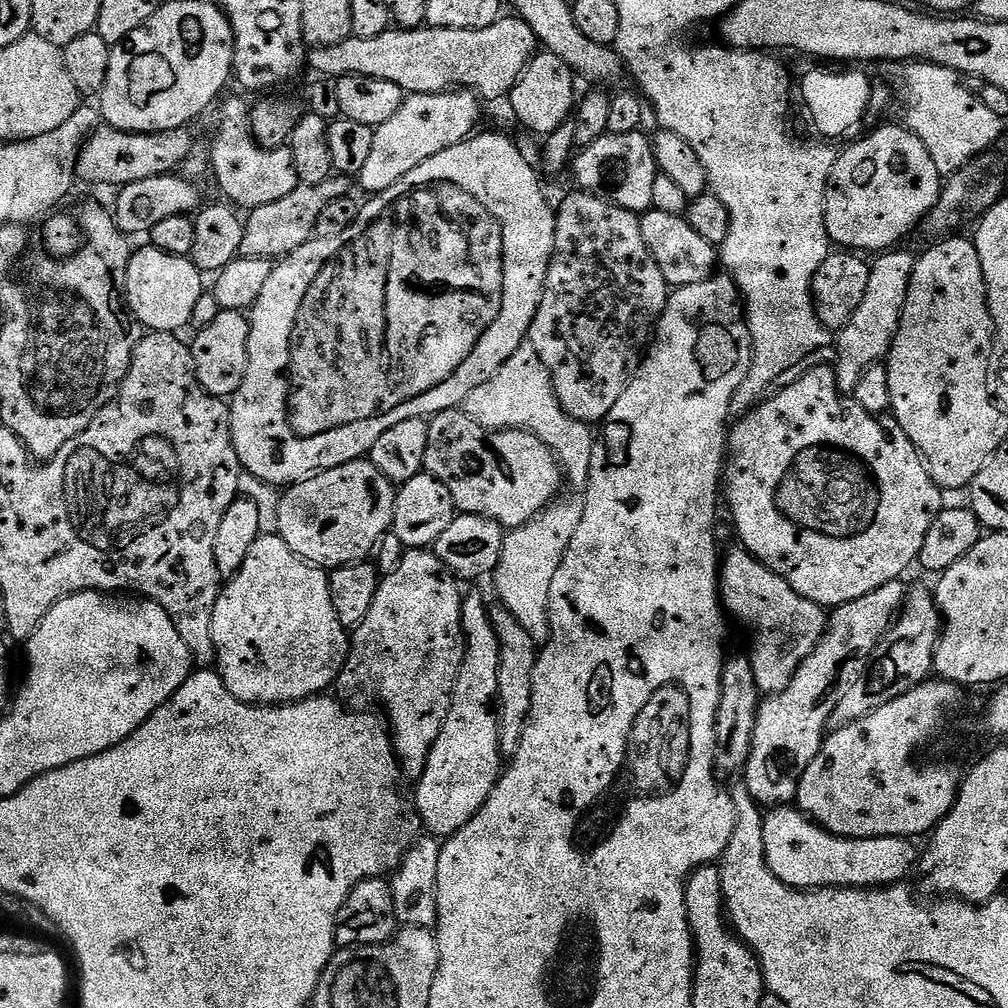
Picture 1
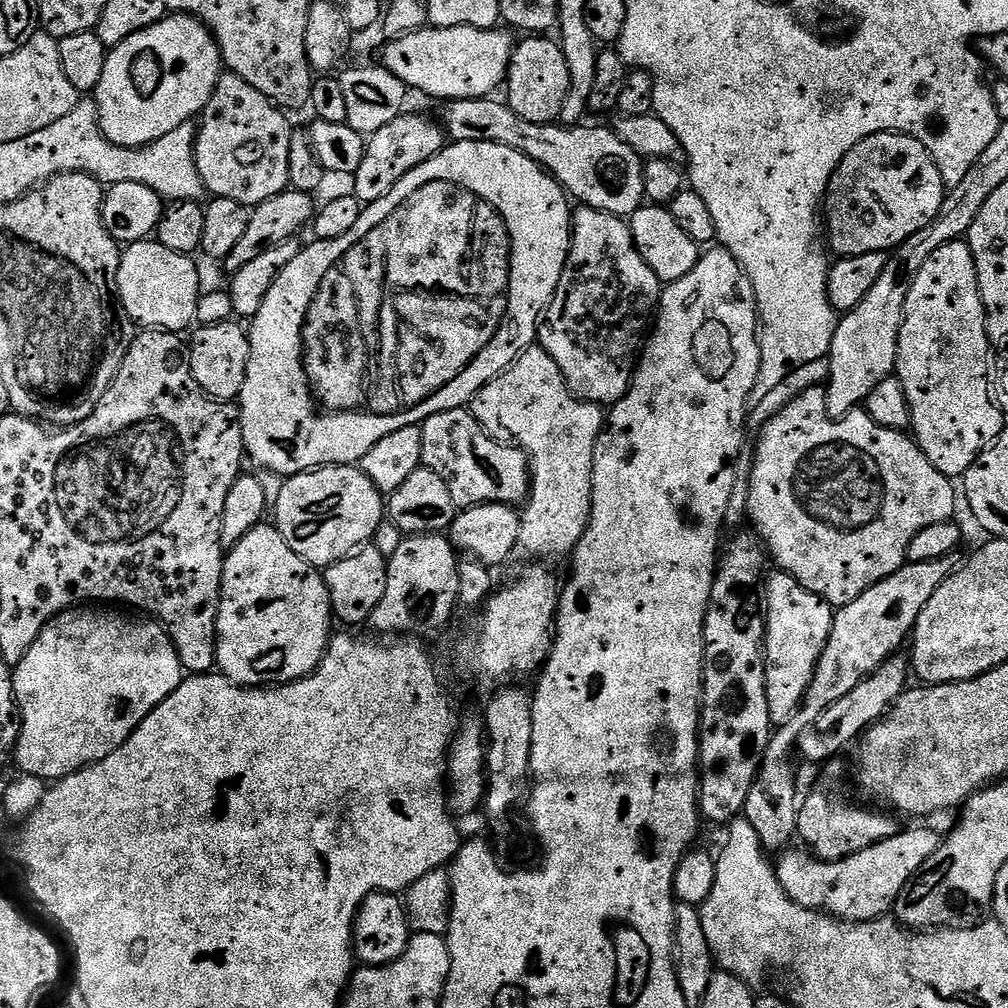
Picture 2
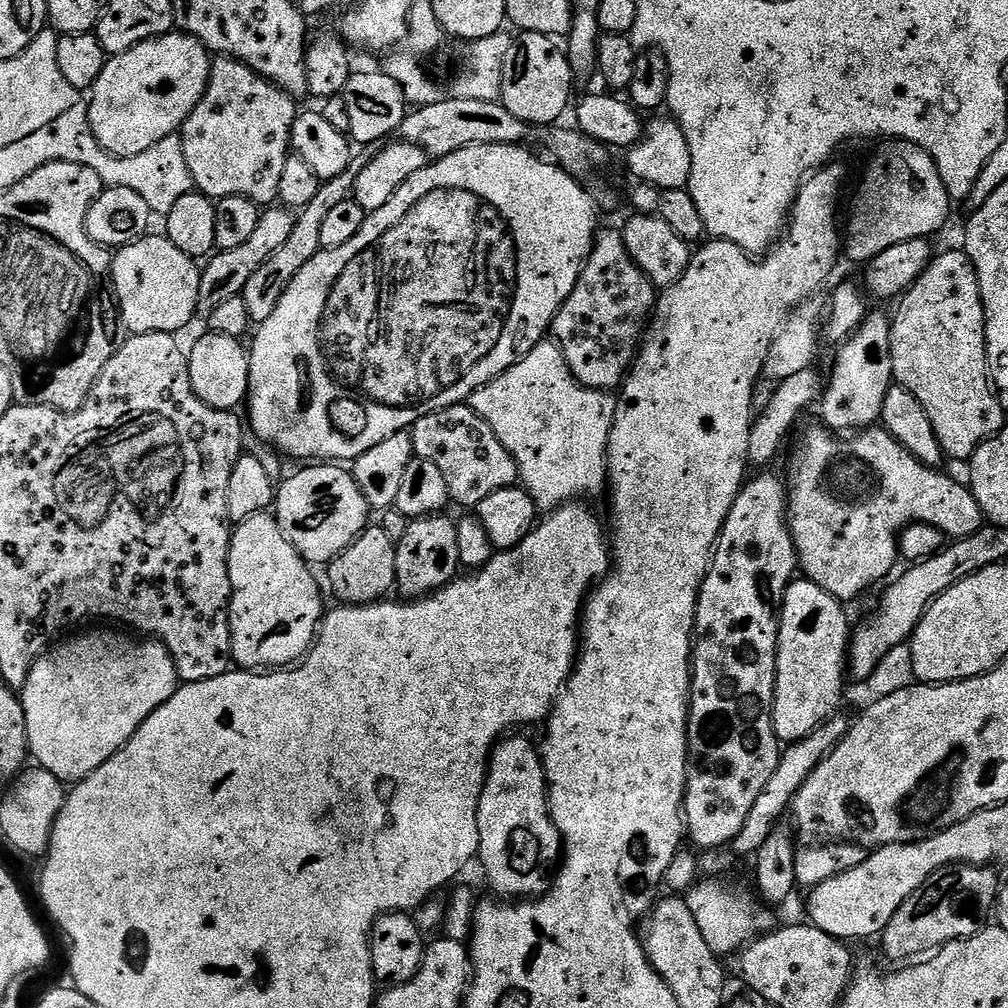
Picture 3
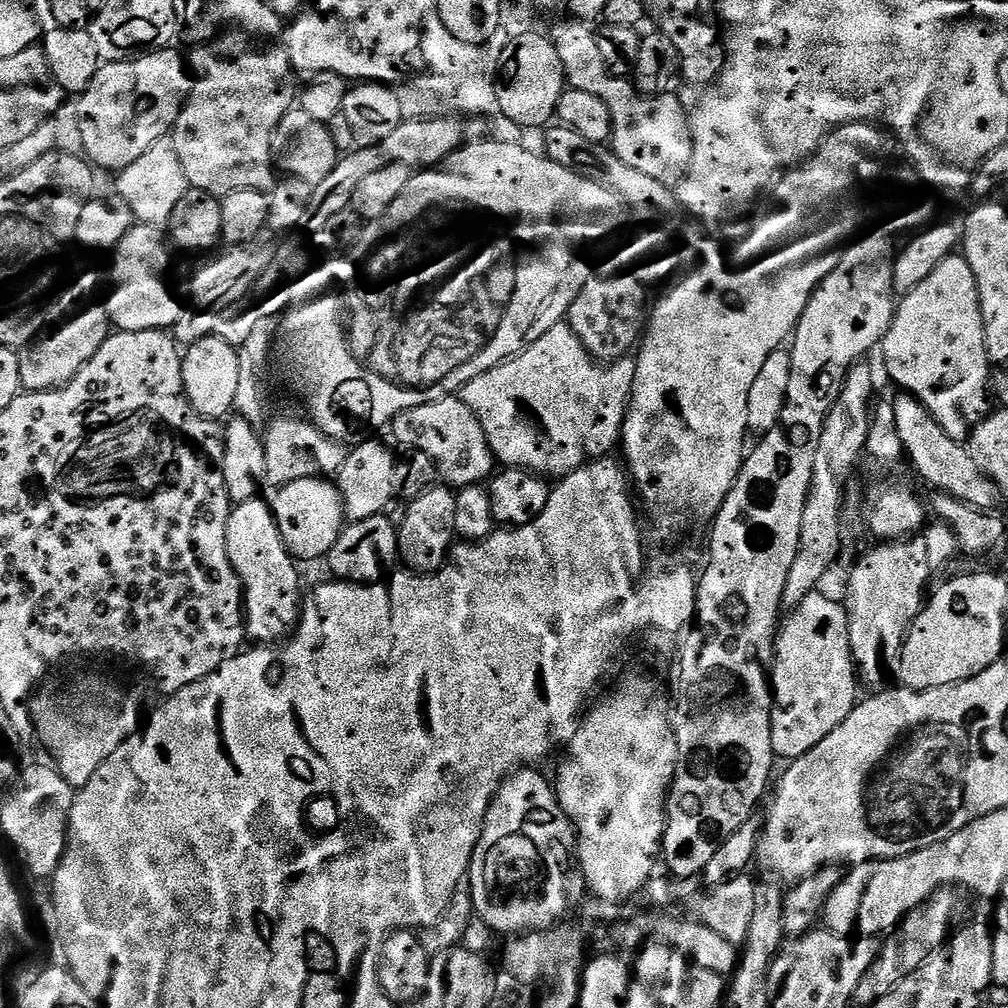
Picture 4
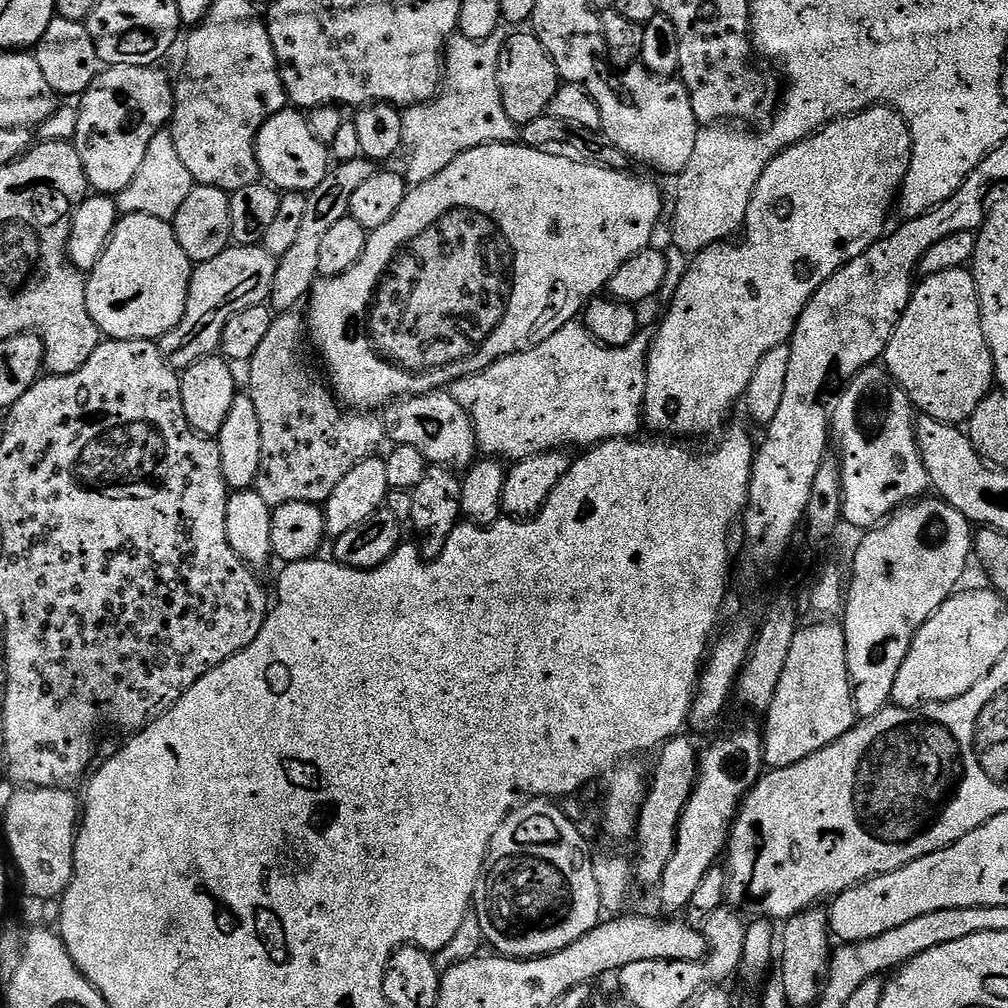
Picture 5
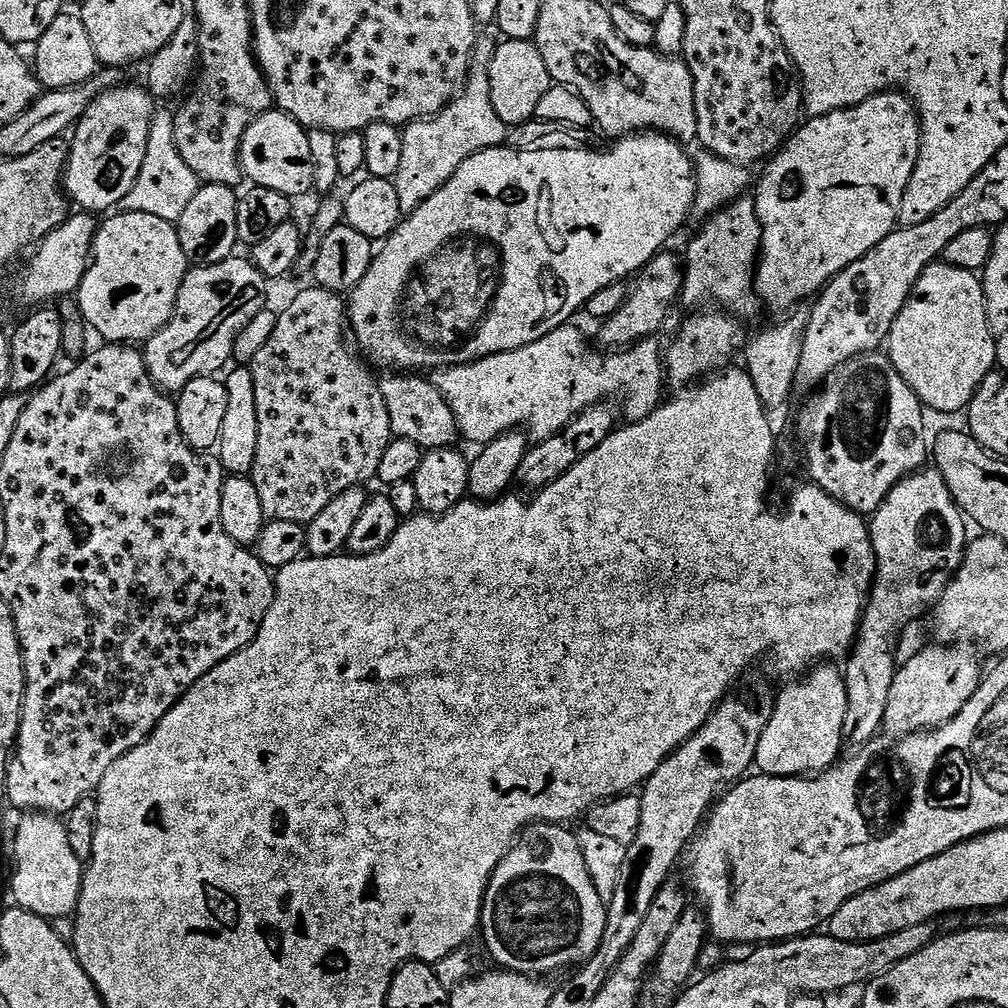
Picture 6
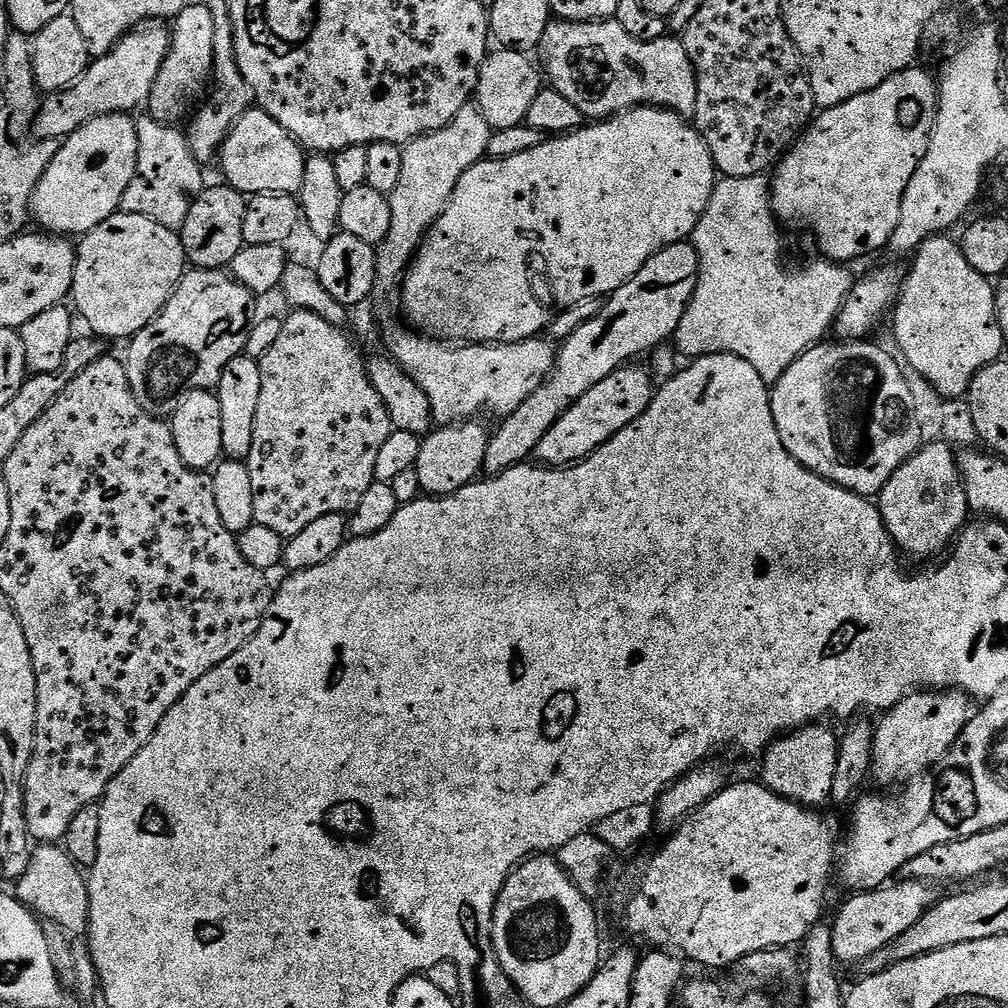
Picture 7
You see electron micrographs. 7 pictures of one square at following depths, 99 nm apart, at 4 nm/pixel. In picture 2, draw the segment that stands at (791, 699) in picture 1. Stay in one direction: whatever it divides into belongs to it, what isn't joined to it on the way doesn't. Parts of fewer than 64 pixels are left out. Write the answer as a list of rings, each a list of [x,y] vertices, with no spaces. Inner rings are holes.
[[[959,555],[943,556],[940,560],[905,563],[890,578],[867,588],[854,602],[835,609],[832,617],[830,638],[826,642],[826,650],[822,650],[820,661],[816,667],[816,677],[808,688],[803,704],[786,724],[779,725],[773,731],[764,752],[764,761],[756,775],[754,786],[744,803],[743,819],[754,826],[754,834],[758,834],[761,848],[776,854],[787,849],[796,836],[796,823],[800,813],[798,796],[796,800],[796,764],[792,761],[792,752],[797,751],[800,735],[820,717],[834,702],[846,698],[858,682],[871,676],[880,665],[887,662],[892,652],[900,643],[911,637],[918,614],[934,598],[938,586],[946,582],[953,572],[960,567]]]

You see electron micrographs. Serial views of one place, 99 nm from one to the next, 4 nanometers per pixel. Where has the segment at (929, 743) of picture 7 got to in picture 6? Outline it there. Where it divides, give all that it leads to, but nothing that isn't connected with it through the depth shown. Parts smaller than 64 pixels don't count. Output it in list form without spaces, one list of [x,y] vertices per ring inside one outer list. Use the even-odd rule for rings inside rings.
[[[956,646],[940,647],[944,648],[924,648],[897,667],[883,726],[889,737],[911,736],[913,732],[940,728],[953,720],[970,698],[974,698],[982,679],[979,662],[959,652]]]

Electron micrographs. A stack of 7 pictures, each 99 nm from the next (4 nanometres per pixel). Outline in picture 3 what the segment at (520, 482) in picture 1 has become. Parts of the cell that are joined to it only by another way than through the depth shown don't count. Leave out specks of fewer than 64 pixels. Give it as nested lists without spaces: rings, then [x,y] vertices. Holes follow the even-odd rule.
[[[467,403],[456,404],[452,408],[444,408],[441,412],[426,414],[426,418],[417,420],[412,425],[412,451],[426,462],[434,462],[438,470],[442,470],[442,478],[446,478],[448,494],[453,505],[461,504],[464,510],[475,509],[490,494],[503,488],[513,487],[517,483],[518,473],[516,461],[504,447],[502,442],[490,430],[490,426]]]

